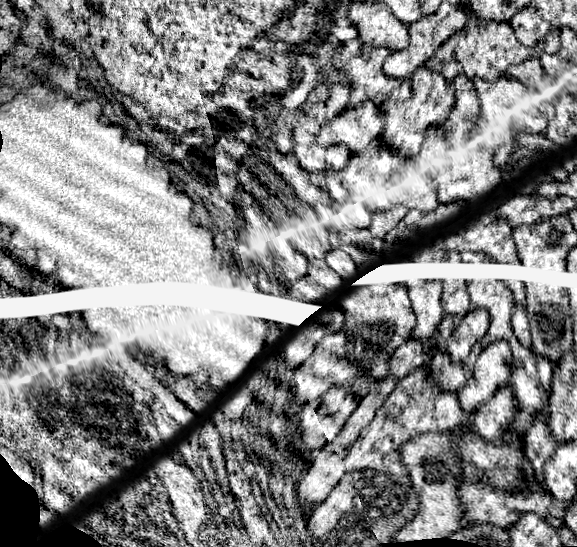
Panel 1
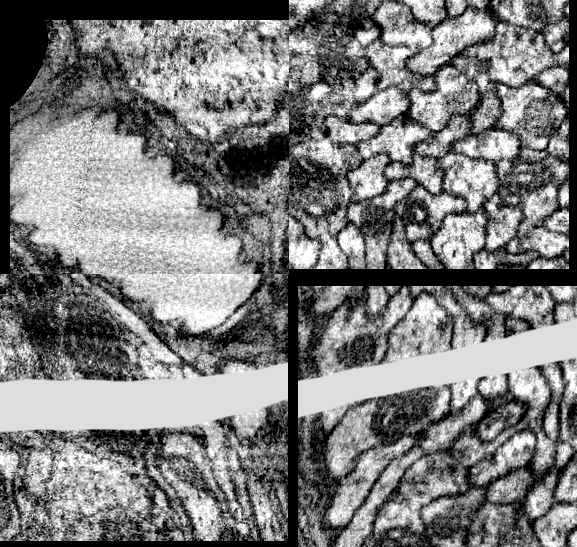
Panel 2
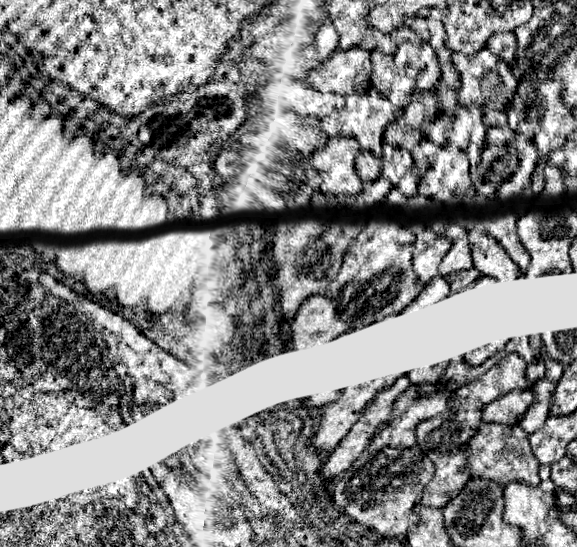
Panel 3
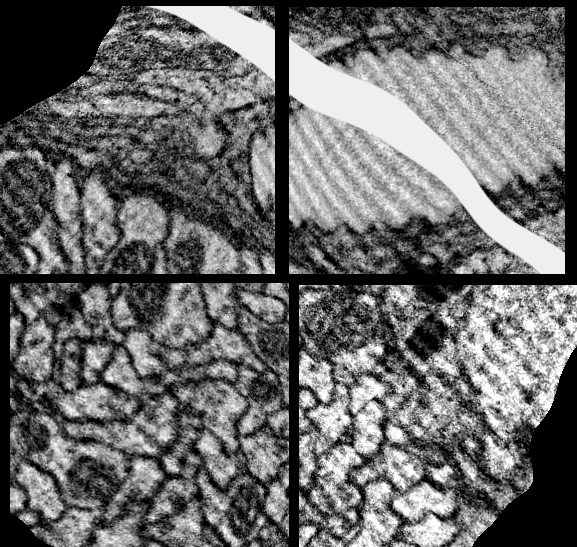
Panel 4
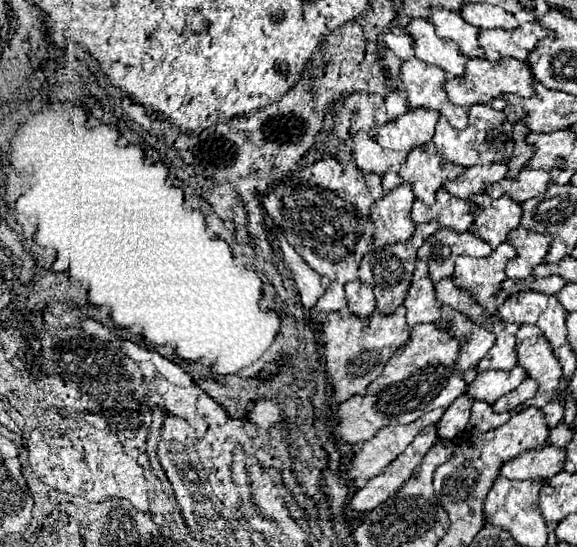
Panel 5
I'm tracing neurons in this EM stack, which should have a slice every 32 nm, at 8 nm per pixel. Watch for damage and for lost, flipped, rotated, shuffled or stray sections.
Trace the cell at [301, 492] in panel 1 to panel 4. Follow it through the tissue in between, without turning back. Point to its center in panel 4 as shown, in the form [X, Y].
[102, 236]

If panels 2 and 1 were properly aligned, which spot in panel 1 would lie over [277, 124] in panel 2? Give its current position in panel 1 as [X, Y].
[226, 96]

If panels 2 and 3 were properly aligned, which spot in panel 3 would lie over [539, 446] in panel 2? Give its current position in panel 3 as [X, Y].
[528, 366]

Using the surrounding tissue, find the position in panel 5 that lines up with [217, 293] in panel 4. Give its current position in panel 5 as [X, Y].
[380, 344]

